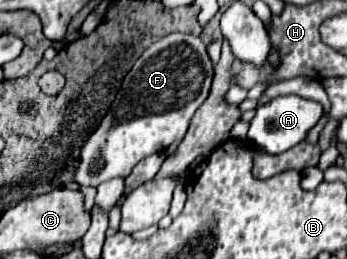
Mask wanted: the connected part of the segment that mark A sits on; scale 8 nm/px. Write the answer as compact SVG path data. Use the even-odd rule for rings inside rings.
M297 95L275 97L273 101L257 107L255 117L251 119L247 139L251 143L255 143L257 147L261 147L265 153L279 155L279 153L295 147L297 143L305 141L307 133L315 127L315 123L321 119L321 115L323 115L323 107L317 101L309 101L309 99L303 99Z

